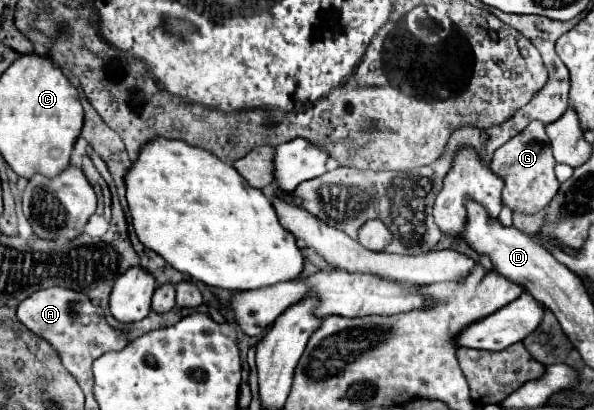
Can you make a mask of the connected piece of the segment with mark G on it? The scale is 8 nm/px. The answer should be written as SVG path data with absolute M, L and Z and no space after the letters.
M532 121L528 129L524 129L522 133L512 137L512 141L502 145L490 161L490 171L504 179L502 205L510 207L512 211L528 215L542 211L548 205L548 201L552 201L560 185L554 175L554 165L556 161L552 157L552 147L548 145L548 135L544 131L544 125L540 125L540 121Z

